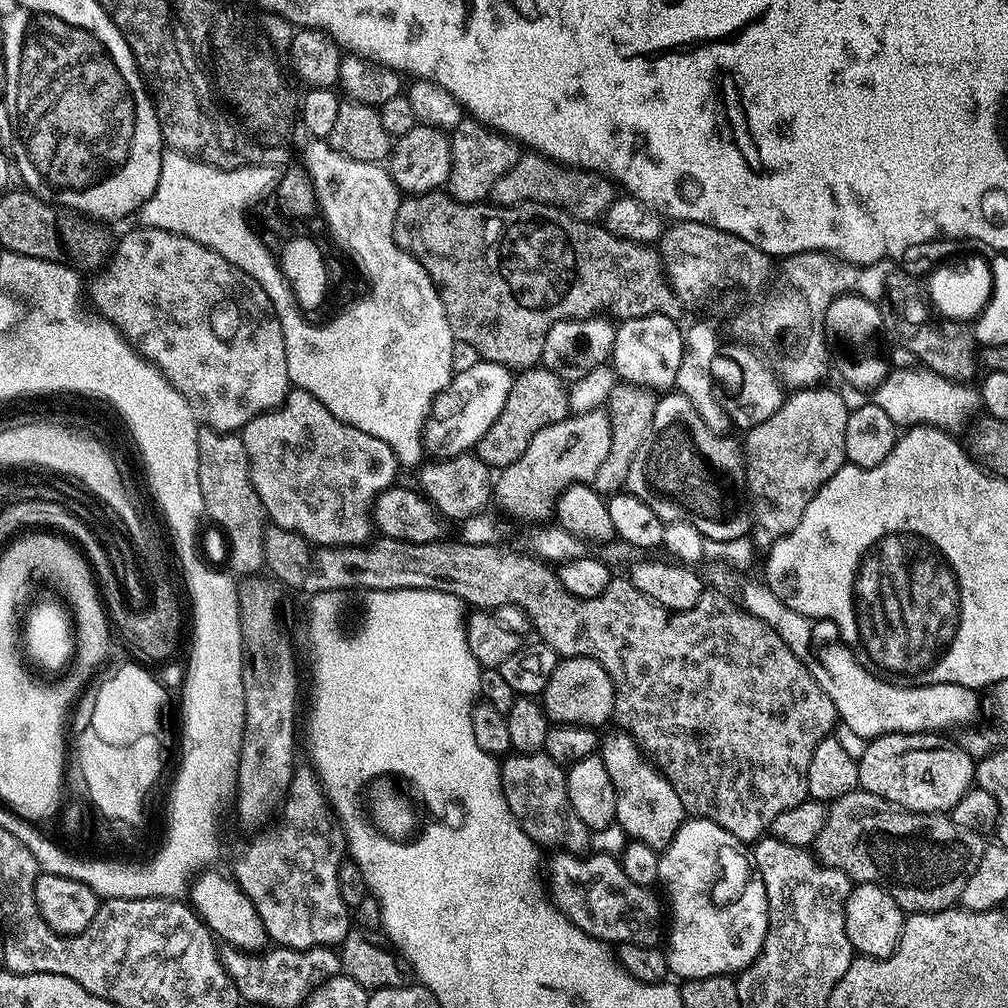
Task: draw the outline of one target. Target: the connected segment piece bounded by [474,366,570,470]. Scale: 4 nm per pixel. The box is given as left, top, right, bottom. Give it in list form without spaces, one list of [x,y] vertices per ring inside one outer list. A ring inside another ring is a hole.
[[[543,366],[517,371],[510,386],[510,394],[506,394],[506,406],[502,406],[502,414],[498,414],[498,418],[494,418],[490,425],[490,430],[482,434],[482,438],[476,443],[474,455],[493,470],[510,466],[510,462],[518,462],[518,458],[522,458],[526,446],[530,446],[538,430],[546,430],[546,426],[562,422],[569,415],[565,381],[558,379]]]

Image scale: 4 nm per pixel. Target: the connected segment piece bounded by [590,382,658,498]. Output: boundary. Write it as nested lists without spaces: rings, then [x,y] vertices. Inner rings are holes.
[[[617,382],[614,390],[610,390],[606,411],[610,422],[610,450],[606,458],[598,466],[598,472],[590,481],[593,488],[601,496],[607,498],[623,489],[628,482],[628,467],[634,454],[648,438],[648,431],[654,422],[654,410],[658,396],[651,388],[642,388],[637,384]]]

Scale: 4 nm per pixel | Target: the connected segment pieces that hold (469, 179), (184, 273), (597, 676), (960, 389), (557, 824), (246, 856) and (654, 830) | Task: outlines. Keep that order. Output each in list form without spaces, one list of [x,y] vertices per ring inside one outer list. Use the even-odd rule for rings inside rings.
[[[465,118],[450,129],[450,174],[446,191],[463,204],[479,204],[487,201],[494,190],[494,182],[506,174],[522,155],[521,145],[510,136],[487,128],[481,120]]]
[[[139,227],[133,232],[126,233],[121,240],[115,241],[114,251],[108,263],[91,277],[93,304],[91,307],[107,320],[109,325],[115,328],[117,333],[123,336],[143,359],[151,362],[163,374],[165,381],[174,386],[174,390],[180,392],[181,397],[188,402],[191,415],[195,416],[203,427],[210,428],[214,432],[236,432],[243,429],[244,424],[253,420],[258,414],[280,407],[290,391],[290,381],[286,370],[286,342],[280,320],[276,317],[276,311],[272,305],[272,299],[266,294],[266,290],[262,290],[260,283],[250,278],[246,270],[238,270],[238,266],[226,262],[222,254],[194,242],[189,236],[167,232],[161,228]]]
[[[585,656],[563,657],[550,674],[542,693],[544,713],[553,725],[577,724],[583,728],[599,729],[613,719],[614,684],[610,682],[610,674],[594,662],[594,658]]]
[[[919,367],[889,371],[874,391],[874,403],[882,406],[897,426],[927,424],[930,428],[945,430],[956,430],[952,428],[960,428],[964,423],[967,425],[982,408],[980,394],[975,387],[958,380],[947,380],[945,376]]]
[[[544,751],[526,754],[518,752],[503,757],[500,764],[500,795],[510,806],[510,814],[522,826],[525,837],[541,849],[553,848],[553,853],[584,854],[590,848],[590,829],[570,806],[567,771]]]
[[[300,766],[292,773],[292,784],[288,787],[288,796],[284,800],[284,806],[278,816],[278,823],[261,831],[259,835],[252,838],[252,845],[240,856],[240,861],[236,864],[236,873],[234,879],[244,893],[254,902],[254,910],[258,910],[258,918],[262,918],[262,926],[266,926],[269,941],[274,945],[280,944],[281,949],[286,948],[330,948],[335,949],[341,942],[348,937],[350,931],[350,910],[346,902],[342,902],[342,894],[338,894],[338,866],[346,859],[346,845],[344,842],[344,833],[337,824],[335,815],[324,797],[324,790],[320,786],[320,781],[316,778],[316,773],[311,767]]]
[[[612,730],[605,740],[603,737],[598,744],[598,755],[602,758],[602,766],[606,766],[606,774],[610,774],[610,782],[614,782],[616,823],[622,826],[629,840],[646,842],[646,846],[657,850],[668,848],[686,819],[682,798],[674,794],[674,786],[670,786],[660,769],[626,732]]]

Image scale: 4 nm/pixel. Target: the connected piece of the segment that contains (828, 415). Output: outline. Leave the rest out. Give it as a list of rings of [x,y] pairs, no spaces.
[[[817,386],[814,388],[801,388],[793,391],[785,399],[784,405],[766,422],[758,422],[758,426],[747,429],[743,437],[744,449],[744,482],[750,501],[750,512],[754,517],[757,529],[768,535],[768,538],[785,536],[798,522],[802,522],[802,513],[806,506],[810,506],[810,498],[821,488],[838,469],[844,467],[846,461],[846,422],[850,404],[847,404],[832,388]]]

